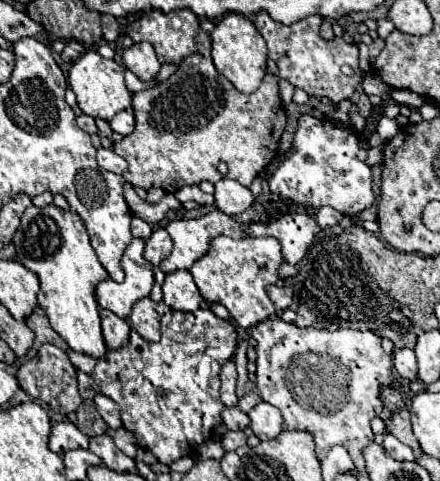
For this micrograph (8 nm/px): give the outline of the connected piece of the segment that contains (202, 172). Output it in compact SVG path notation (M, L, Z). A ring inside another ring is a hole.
M198 53L190 55L166 81L146 91L134 93L132 107L136 113L136 129L114 145L114 151L128 161L128 171L124 173L124 179L134 187L162 187L166 193L176 193L184 185L220 181L222 175L218 171L218 163L226 163L226 177L242 183L244 187L250 187L252 179L276 157L278 141L286 125L286 115L278 93L278 81L278 75L268 73L254 93L244 95L236 91L236 87L214 69L212 59Z

